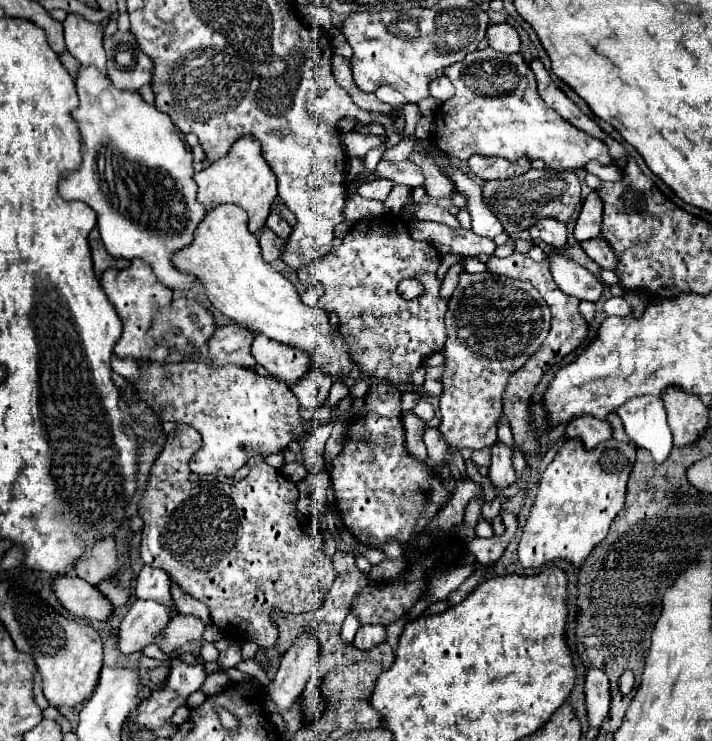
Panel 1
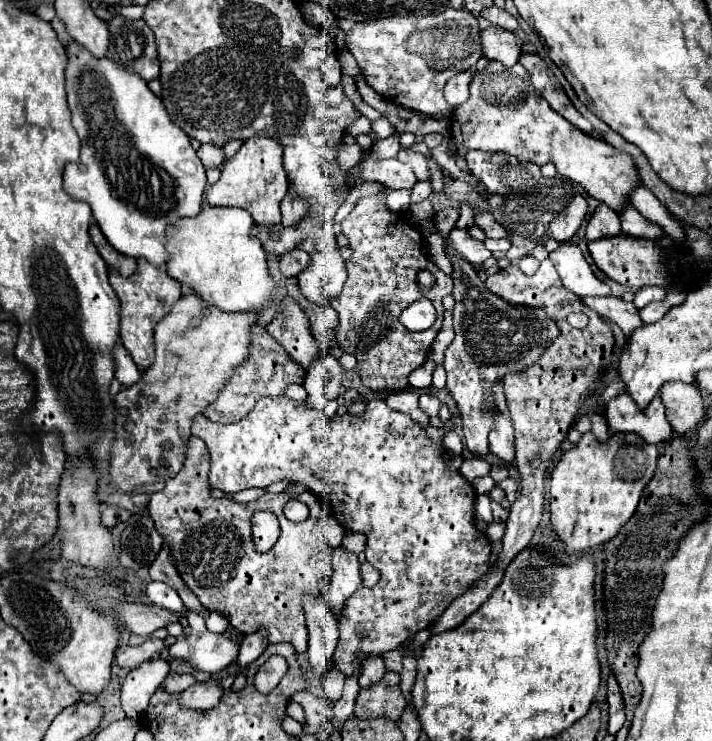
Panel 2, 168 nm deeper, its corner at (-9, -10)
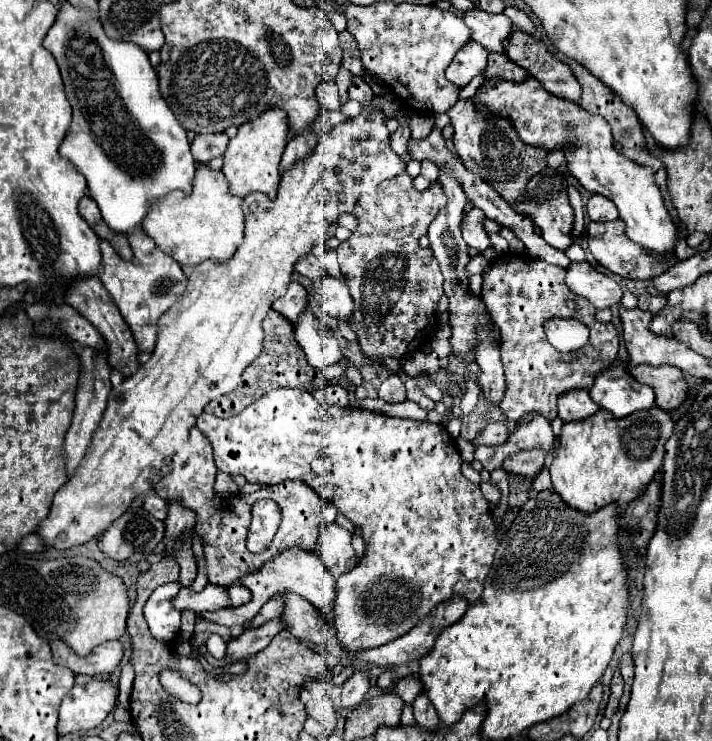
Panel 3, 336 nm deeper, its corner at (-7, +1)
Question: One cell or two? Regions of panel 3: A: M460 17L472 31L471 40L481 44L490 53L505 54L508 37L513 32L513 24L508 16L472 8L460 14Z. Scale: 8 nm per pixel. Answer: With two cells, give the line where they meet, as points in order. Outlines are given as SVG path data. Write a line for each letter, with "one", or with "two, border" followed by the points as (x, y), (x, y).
A: one

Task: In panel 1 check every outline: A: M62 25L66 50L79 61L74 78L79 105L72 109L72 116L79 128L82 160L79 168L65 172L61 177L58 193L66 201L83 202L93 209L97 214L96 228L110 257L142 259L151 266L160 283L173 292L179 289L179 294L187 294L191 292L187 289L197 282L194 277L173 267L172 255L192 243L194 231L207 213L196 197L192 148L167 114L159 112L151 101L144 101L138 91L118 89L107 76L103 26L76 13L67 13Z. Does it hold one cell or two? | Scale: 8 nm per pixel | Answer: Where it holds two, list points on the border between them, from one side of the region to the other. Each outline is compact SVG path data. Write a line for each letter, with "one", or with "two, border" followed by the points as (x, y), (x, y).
A: two, border (79, 64), (95, 65), (106, 74)

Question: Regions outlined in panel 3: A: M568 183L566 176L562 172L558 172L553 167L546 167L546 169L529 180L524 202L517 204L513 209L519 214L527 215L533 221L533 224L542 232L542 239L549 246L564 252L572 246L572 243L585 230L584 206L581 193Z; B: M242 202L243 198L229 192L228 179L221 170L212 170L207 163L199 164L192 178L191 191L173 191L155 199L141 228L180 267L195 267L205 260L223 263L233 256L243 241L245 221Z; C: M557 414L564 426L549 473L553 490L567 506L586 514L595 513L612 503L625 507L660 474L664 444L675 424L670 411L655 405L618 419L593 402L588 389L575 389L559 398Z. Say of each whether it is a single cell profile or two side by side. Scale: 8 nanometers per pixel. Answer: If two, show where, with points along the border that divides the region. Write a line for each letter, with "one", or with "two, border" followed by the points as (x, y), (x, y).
A: two, border (568, 184), (565, 189), (567, 200), (573, 213), (571, 238), (574, 241)
B: one
C: two, border (601, 409), (598, 409), (586, 418), (574, 419), (564, 423)

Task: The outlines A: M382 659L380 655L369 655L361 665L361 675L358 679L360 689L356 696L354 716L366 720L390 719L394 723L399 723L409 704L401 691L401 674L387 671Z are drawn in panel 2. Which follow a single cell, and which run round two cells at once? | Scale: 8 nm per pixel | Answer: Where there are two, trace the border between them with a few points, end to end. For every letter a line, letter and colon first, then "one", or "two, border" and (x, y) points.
A: two, border (387, 671), (371, 685), (360, 687)

